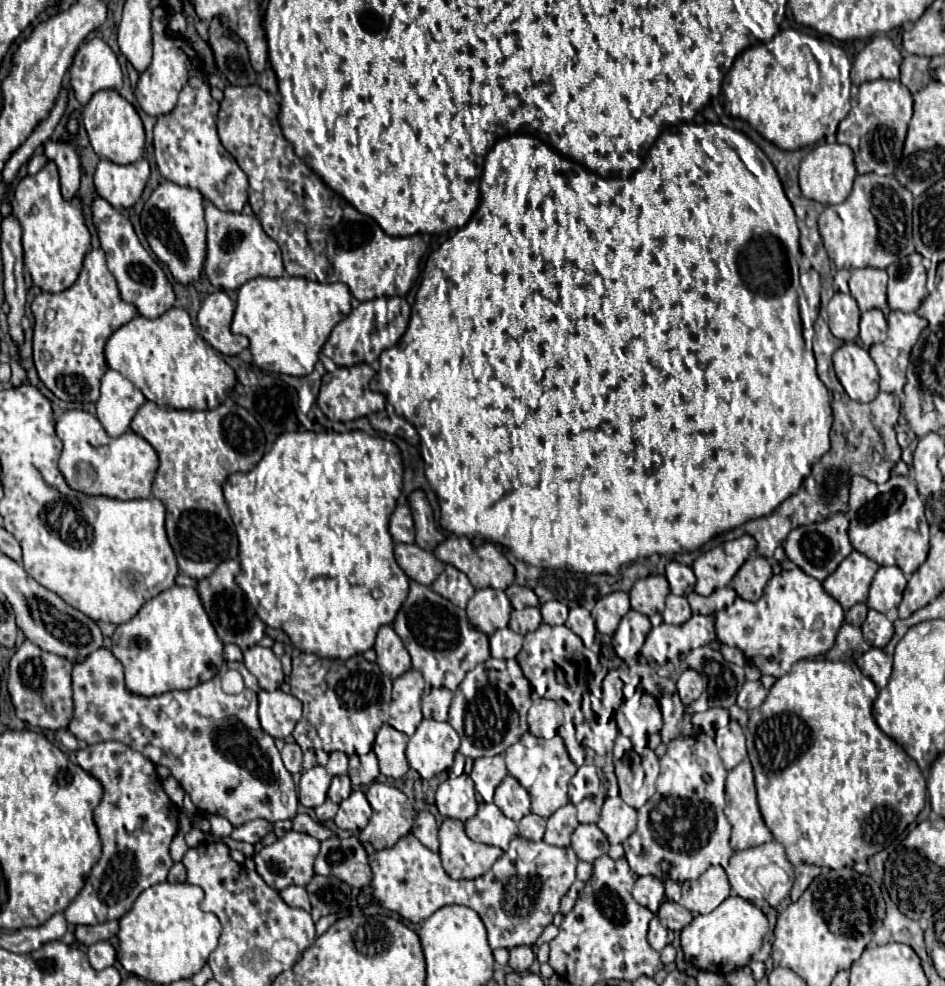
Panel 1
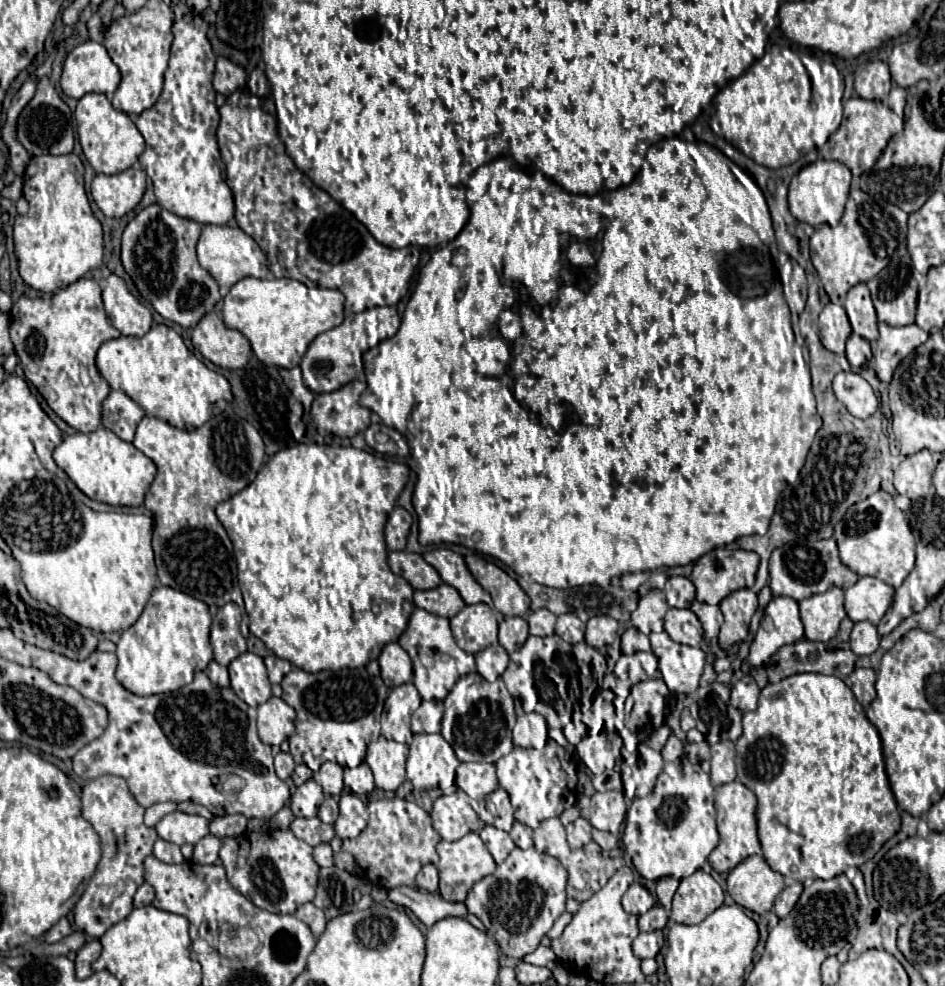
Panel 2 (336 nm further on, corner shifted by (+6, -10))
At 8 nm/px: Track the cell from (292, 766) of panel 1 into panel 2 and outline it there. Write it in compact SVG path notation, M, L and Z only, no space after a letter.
M279 752L279 754L275 756L275 772L277 772L277 776L279 776L281 780L287 780L287 778L291 776L293 768L295 768L295 762L293 762L291 754Z

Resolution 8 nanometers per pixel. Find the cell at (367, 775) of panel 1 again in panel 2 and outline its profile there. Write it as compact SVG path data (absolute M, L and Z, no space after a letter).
M361 762L357 768L345 768L345 786L355 794L369 794L375 788L371 768Z

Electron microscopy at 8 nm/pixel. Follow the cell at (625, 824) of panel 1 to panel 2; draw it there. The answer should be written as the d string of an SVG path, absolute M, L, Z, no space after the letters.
M609 790L609 792L595 792L591 798L591 826L597 830L607 830L617 834L623 820L627 804L623 800L621 790Z

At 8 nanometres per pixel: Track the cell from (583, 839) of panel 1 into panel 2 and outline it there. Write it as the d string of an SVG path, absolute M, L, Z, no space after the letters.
M577 818L567 826L567 842L571 848L583 848L591 840L591 824L585 818Z

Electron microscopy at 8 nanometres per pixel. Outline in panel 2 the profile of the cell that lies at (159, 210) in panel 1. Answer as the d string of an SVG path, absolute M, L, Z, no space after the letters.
M151 204L143 208L123 232L121 262L135 282L141 298L165 320L183 328L195 328L197 322L221 300L217 282L197 262L195 246L201 228L203 226L195 220L179 218L159 204Z

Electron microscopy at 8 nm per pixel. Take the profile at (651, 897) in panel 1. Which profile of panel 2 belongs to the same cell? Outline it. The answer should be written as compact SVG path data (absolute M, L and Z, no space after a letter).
M637 882L631 884L629 890L627 890L625 896L623 896L623 908L625 908L625 912L635 914L635 916L645 914L653 904L655 904L653 896L647 892L645 886L641 886L641 884L637 884Z

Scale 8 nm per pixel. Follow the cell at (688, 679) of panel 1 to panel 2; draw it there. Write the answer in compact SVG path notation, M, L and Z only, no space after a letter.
M665 632L651 634L651 650L659 658L659 670L667 688L675 694L697 692L707 654L701 648L685 646L667 638Z

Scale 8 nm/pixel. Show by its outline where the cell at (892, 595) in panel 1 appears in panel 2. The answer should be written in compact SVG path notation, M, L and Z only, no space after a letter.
M859 578L851 588L845 590L845 612L853 622L867 620L871 624L877 624L891 606L891 602L893 602L893 588L877 578Z

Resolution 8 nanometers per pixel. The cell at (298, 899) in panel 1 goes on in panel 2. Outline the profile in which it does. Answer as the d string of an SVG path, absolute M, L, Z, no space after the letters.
M303 904L303 906L295 912L295 916L311 928L311 932L313 932L315 938L321 936L321 932L325 930L327 918L325 918L325 914L321 912L321 908L317 908L315 904Z

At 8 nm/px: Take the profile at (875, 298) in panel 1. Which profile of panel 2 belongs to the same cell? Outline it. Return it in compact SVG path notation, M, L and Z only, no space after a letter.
M857 284L849 290L843 302L843 308L847 310L847 316L855 334L865 338L867 342L873 342L879 338L875 308L869 296L869 288L865 284Z

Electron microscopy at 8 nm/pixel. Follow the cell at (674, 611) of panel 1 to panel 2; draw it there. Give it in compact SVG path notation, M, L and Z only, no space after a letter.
M671 608L665 618L665 632L669 634L671 640L679 644L687 644L687 646L699 646L705 634L699 618L689 608L685 610Z

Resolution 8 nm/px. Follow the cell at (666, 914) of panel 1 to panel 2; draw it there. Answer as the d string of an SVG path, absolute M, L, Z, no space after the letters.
M655 904L655 906L653 906L649 912L647 912L647 914L639 916L637 926L639 926L639 930L641 930L641 932L649 932L649 930L661 930L661 928L665 928L667 920L669 920L669 916L667 916L665 908L663 908L661 904Z

